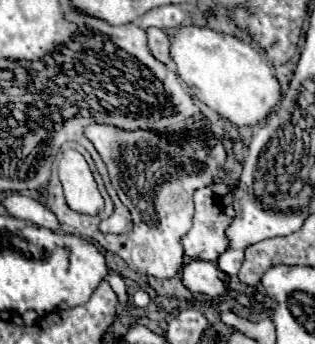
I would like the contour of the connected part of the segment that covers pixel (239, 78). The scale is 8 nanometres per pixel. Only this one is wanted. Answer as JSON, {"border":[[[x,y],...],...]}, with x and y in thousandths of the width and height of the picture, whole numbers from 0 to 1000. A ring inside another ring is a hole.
{"border":[[[568,76],[543,105],[537,157],[562,192],[562,221],[600,250],[600,262],[752,366],[835,355],[841,337],[886,302],[892,256],[860,209],[860,192],[835,157],[778,116],[651,76]]]}

